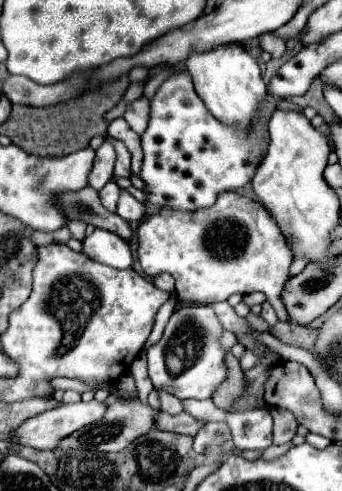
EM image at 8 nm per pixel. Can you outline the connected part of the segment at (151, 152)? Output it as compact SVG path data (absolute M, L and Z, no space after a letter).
M175 73L163 81L151 101L151 121L141 135L141 145L145 153L141 179L147 183L147 201L159 207L187 211L211 207L221 191L249 183L267 153L267 137L263 137L263 131L235 131L207 115L189 73Z

